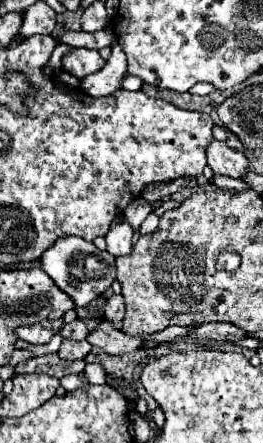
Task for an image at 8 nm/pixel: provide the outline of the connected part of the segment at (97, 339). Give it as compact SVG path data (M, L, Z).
M102 320L96 330L92 330L86 338L92 346L108 352L108 354L126 354L134 352L140 346L140 338L126 336L122 330L116 330L112 324Z

